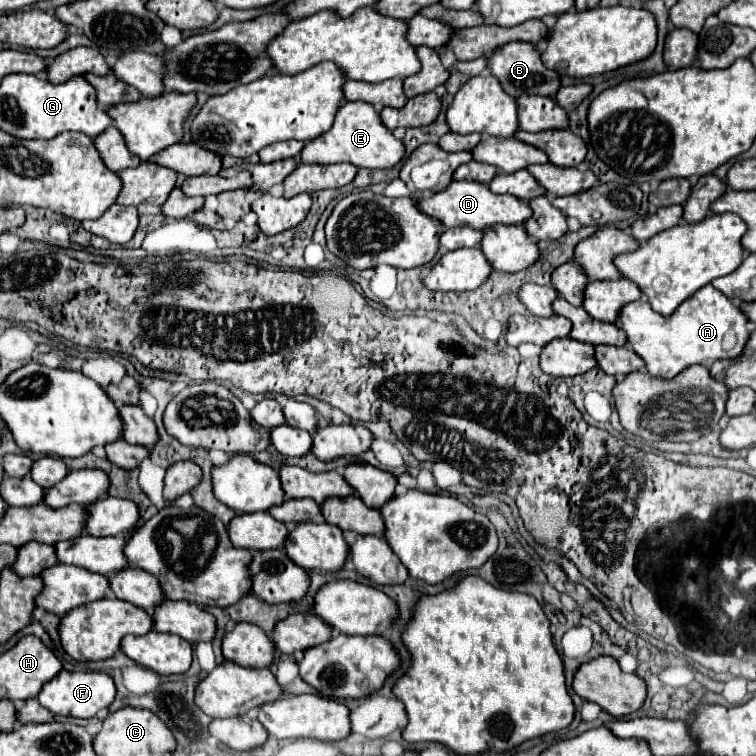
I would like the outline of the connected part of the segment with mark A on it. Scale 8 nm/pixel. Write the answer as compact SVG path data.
M711 284L697 290L671 316L661 316L651 310L649 302L635 300L621 308L617 324L627 334L627 346L645 362L651 376L673 378L679 370L691 364L711 366L721 358L737 358L747 342L747 318L725 294Z

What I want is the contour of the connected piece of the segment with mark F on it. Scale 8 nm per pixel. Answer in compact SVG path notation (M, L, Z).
M61 670L51 682L43 686L39 692L39 702L45 706L49 712L59 714L59 716L71 716L71 718L93 718L101 710L107 710L111 702L115 700L115 682L109 674L105 672L67 672Z

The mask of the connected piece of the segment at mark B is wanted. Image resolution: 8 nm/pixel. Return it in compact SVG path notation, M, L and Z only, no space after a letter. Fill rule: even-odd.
M509 42L491 52L487 56L487 66L491 68L491 74L499 80L503 90L517 98L521 94L539 94L539 96L553 96L559 88L559 74L555 70L549 70L541 64L539 52L535 44L531 42Z

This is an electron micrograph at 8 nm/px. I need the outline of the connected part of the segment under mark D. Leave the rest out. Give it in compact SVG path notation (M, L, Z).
M451 182L445 190L435 192L433 196L417 198L417 208L439 220L445 228L453 226L471 226L475 230L487 230L493 224L523 224L531 216L531 208L527 202L517 200L513 196L499 196L489 190L489 186L479 182Z

